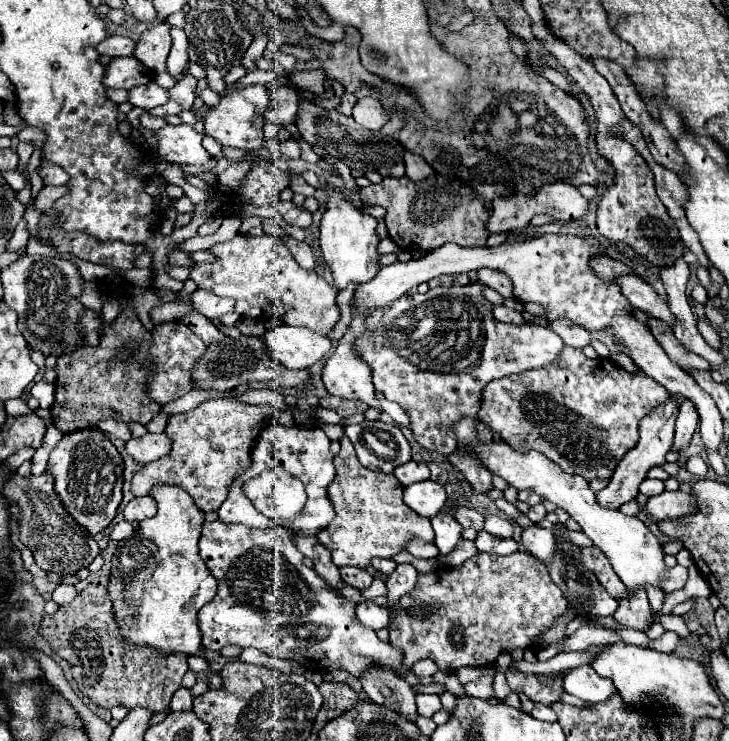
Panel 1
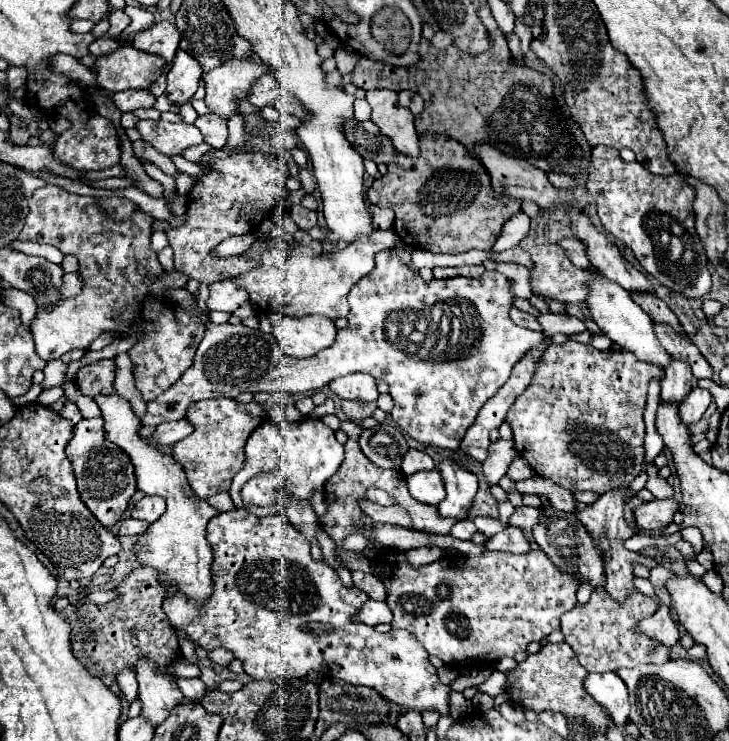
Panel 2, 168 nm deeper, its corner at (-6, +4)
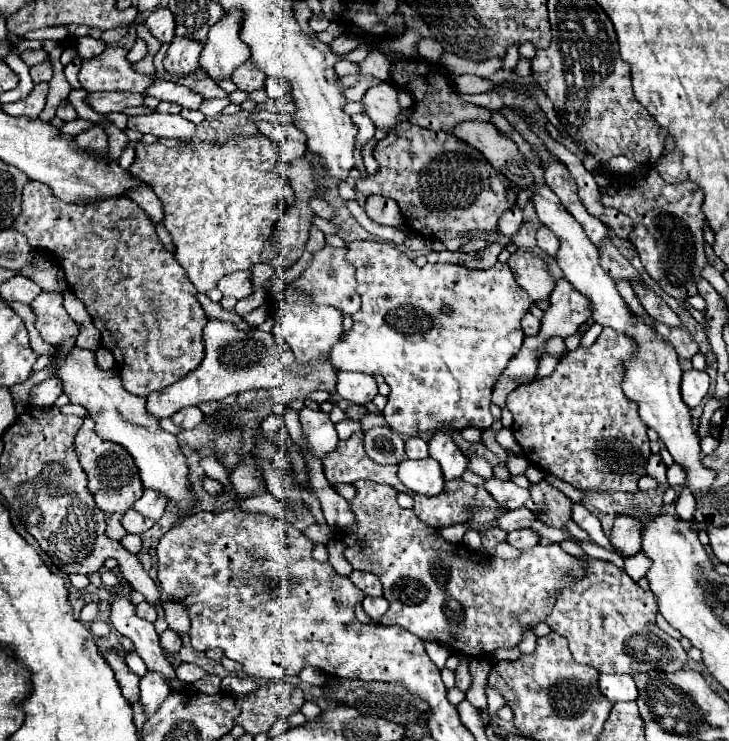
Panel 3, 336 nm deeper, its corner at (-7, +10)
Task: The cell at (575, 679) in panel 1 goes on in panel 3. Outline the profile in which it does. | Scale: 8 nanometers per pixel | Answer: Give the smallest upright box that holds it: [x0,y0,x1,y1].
[600,674,638,702]

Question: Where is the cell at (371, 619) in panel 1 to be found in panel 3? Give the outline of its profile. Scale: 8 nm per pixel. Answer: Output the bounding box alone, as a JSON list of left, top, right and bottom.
[362,596,388,620]

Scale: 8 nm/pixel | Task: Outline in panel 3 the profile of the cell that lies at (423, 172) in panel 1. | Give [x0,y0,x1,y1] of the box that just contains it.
[362,82,400,132]

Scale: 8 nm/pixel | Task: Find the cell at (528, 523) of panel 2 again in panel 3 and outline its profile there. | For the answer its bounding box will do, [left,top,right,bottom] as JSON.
[484,478,528,510]

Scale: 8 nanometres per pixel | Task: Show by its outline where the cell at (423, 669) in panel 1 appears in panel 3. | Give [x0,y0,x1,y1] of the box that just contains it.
[426,642,450,668]

